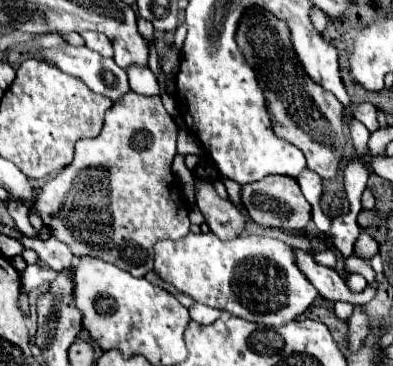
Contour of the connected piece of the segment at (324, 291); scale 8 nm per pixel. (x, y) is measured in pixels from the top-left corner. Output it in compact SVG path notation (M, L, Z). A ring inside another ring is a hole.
M297 251L297 259L299 259L299 267L301 271L307 275L307 279L315 285L315 289L319 291L319 295L327 301L345 301L345 303L359 303L359 305L365 305L369 303L373 297L375 297L375 287L377 287L377 281L373 285L367 285L361 293L355 293L351 291L345 281L337 275L335 269L331 267L321 267L315 263L313 255L305 253L305 251Z

